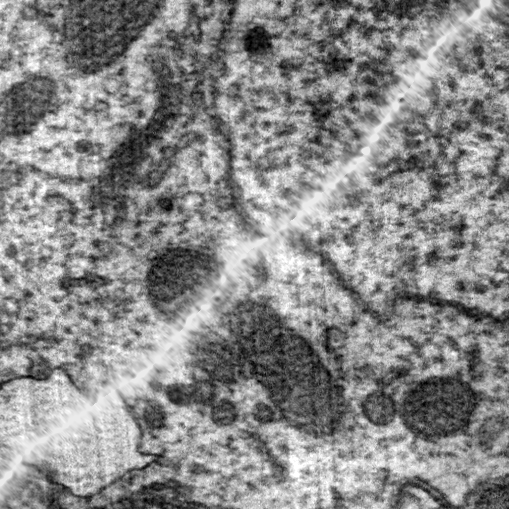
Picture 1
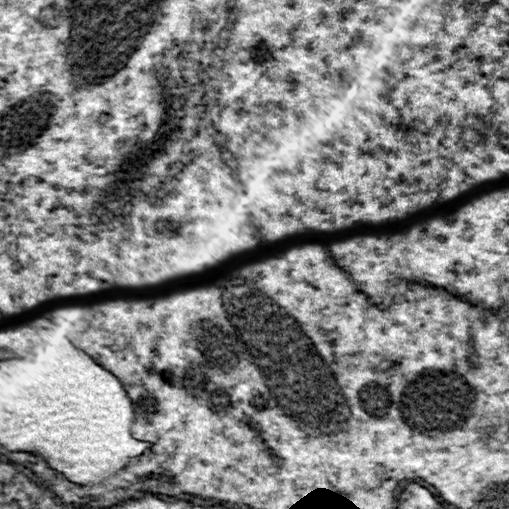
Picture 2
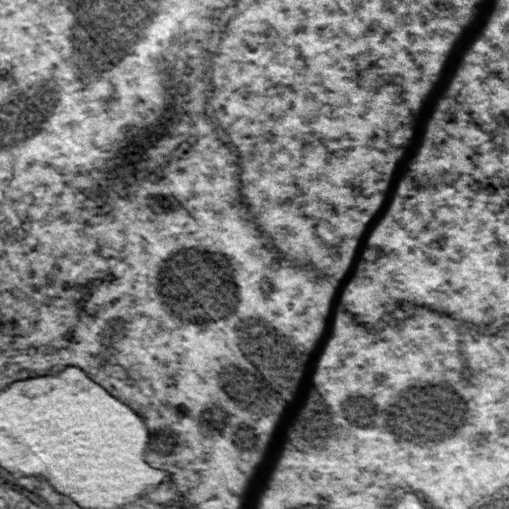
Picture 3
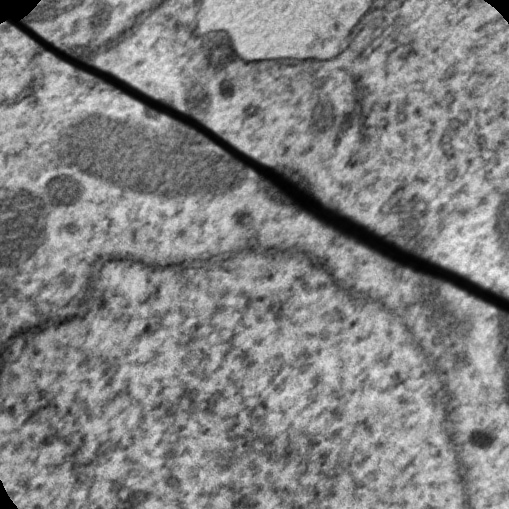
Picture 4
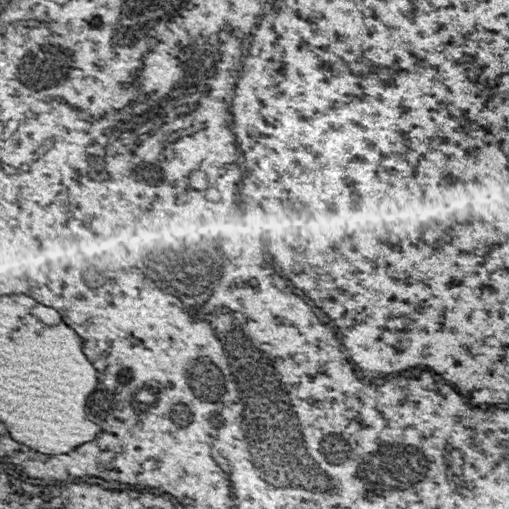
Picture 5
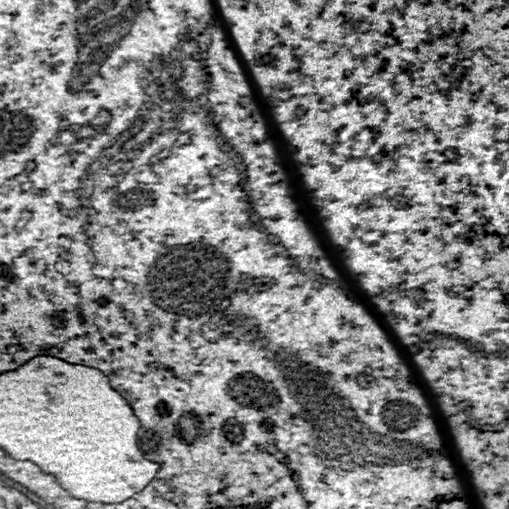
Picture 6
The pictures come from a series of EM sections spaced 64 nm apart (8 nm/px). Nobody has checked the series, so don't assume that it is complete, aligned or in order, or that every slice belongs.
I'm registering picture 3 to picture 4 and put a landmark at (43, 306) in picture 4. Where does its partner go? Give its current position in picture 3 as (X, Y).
(452, 340)

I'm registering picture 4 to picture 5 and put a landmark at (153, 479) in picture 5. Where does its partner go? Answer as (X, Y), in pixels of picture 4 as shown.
(124, 49)

